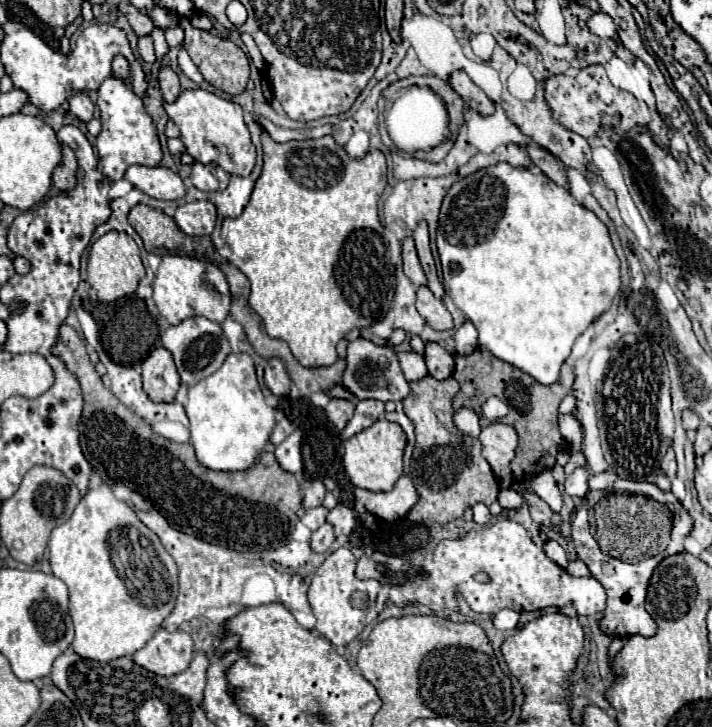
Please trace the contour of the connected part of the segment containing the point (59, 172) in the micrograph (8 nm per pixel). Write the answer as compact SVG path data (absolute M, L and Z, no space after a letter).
M62 144L62 160L52 174L54 186L60 190L72 190L76 186L76 168L78 164L74 152L66 144Z

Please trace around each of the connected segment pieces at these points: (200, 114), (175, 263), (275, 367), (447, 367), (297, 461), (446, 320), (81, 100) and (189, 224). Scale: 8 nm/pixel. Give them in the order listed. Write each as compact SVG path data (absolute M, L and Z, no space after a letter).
M186 90L178 96L176 102L163 104L166 114L180 128L180 140L186 146L186 152L202 164L216 162L228 174L248 176L256 162L256 150L250 142L250 132L242 120L242 108L230 100L218 98L208 90Z
M172 254L162 256L162 262L156 272L152 288L154 288L154 302L158 306L158 312L172 326L180 324L186 318L194 318L194 316L204 316L212 322L222 324L228 316L228 310L230 310L232 296L228 290L226 276L212 262L204 262L198 258L172 256Z
M278 358L266 360L264 382L272 390L272 394L276 394L276 396L284 396L290 392L290 378L288 378L288 374Z
M428 342L426 344L426 354L424 354L426 366L428 366L428 374L436 380L444 380L452 374L454 370L454 360L452 354L448 354L440 344Z
M296 430L294 434L290 434L282 444L276 446L274 456L280 464L280 468L284 468L290 474L300 476L302 474L302 454L300 454L300 440L302 440L302 432Z
M426 286L418 288L418 292L416 292L416 308L432 330L442 332L442 330L452 328L452 316L446 310L444 302L434 298L434 294Z
M76 92L68 102L70 102L70 112L72 112L76 118L80 118L82 122L92 120L94 104L92 104L92 100L88 98L88 94L84 94L84 92Z
M208 200L188 202L176 208L174 220L188 236L210 236L216 224L216 206Z

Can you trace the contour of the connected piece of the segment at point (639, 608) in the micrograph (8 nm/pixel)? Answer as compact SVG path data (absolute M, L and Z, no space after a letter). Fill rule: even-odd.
M628 482L624 490L612 488L590 492L580 502L580 506L576 506L576 510L570 514L570 522L570 534L574 538L578 558L586 562L592 576L604 586L608 594L600 628L610 636L620 638L628 638L634 634L654 636L656 622L644 608L646 590L650 584L650 576L658 568L660 560L664 556L684 552L684 540L692 530L692 518L688 516L688 512L672 494L656 496L648 484ZM660 512L668 516L660 516L658 520Z

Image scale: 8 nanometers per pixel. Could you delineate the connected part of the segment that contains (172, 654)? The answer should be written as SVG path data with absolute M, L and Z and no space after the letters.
M160 628L142 650L132 654L132 660L148 672L160 676L174 676L188 668L188 664L192 662L192 654L194 644L186 632L168 632Z

